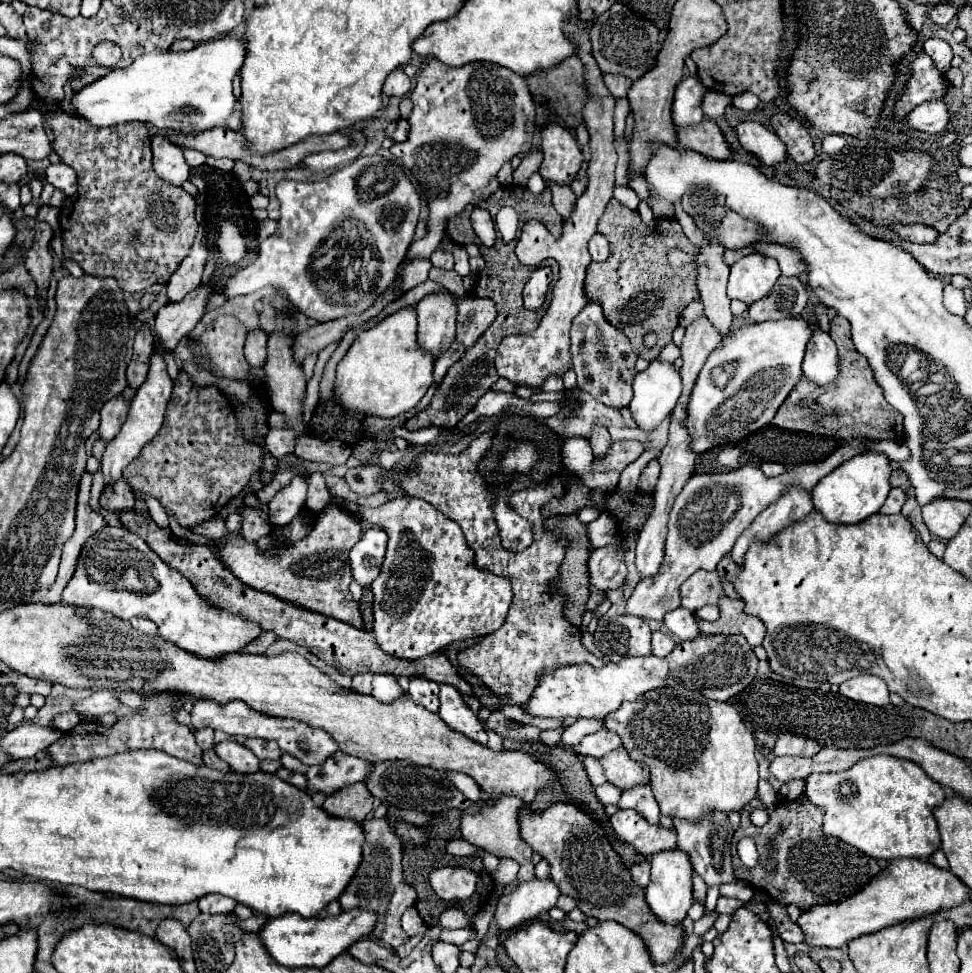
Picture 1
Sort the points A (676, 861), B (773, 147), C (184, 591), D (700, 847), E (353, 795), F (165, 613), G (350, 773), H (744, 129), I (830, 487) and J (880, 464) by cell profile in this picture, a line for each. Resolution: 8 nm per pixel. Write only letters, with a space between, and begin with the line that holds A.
A
B H
C F
D
E
G
I J

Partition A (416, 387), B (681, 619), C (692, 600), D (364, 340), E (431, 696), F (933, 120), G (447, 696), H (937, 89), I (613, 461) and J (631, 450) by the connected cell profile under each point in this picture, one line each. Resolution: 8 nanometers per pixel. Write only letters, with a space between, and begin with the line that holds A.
A D
B
C
E
F
G
H
I J

